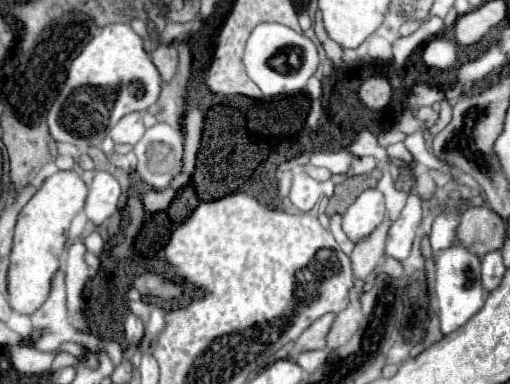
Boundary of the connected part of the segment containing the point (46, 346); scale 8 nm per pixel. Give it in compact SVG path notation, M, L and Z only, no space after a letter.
M58 270L52 280L52 290L48 300L32 314L32 334L30 340L40 352L56 352L60 344L74 342L76 330L68 322L66 292L64 292L64 272Z

